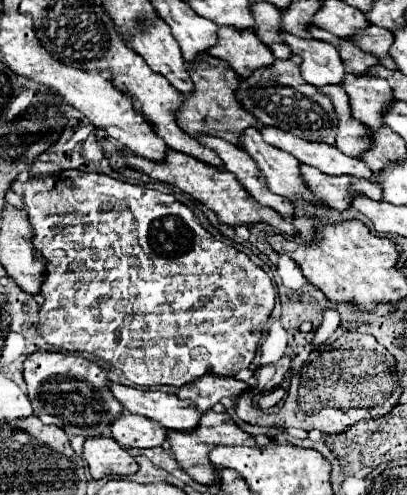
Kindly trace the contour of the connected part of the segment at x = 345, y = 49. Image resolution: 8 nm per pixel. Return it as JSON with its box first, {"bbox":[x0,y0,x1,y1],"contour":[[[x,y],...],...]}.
{"bbox":[312,27,378,75],"contour":[[[312,27],[312,37],[314,39],[320,39],[320,41],[328,41],[332,43],[338,53],[342,55],[342,61],[344,61],[344,67],[346,71],[354,71],[354,75],[366,75],[368,69],[378,63],[370,53],[366,51],[360,51],[360,47],[354,43],[354,41],[348,41],[348,39],[338,39],[336,35],[324,31],[324,29],[318,29],[318,27]]]}

